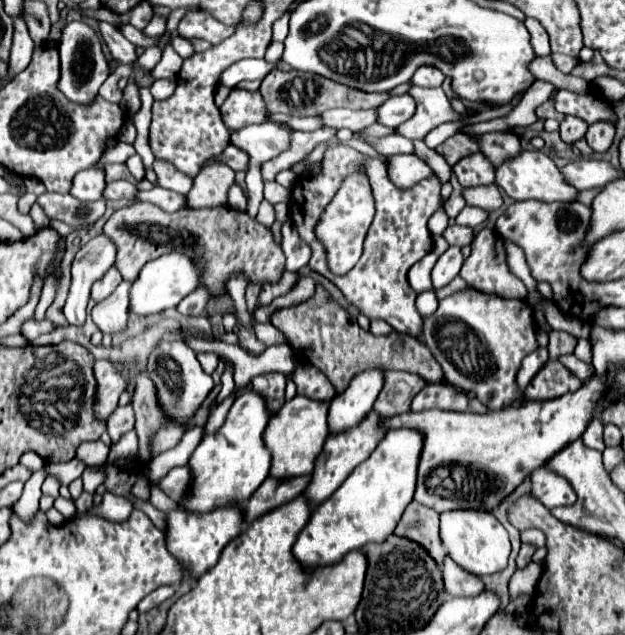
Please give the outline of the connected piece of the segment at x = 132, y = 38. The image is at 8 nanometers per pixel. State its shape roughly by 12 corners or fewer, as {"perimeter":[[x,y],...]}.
{"perimeter":[[123,24],[123,36],[141,48],[151,48],[159,40],[145,40],[141,30]]}

